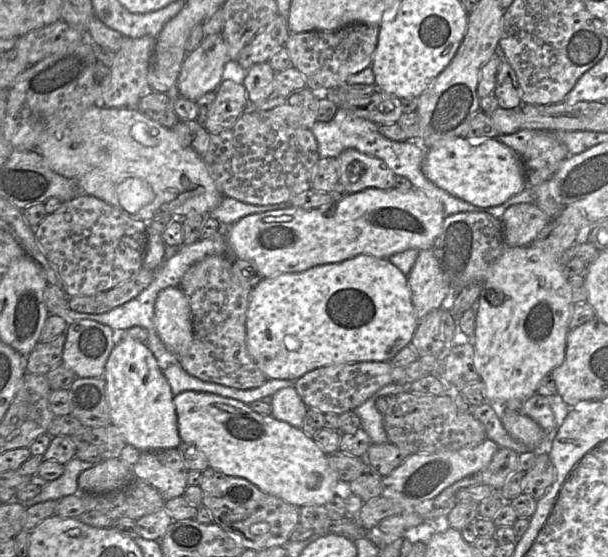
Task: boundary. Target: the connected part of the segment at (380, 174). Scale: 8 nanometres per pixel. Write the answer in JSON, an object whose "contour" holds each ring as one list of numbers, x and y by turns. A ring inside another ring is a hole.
{"contour":[[348,148,336,160,339,182,350,193,367,188,387,190,394,187,395,174,380,158]]}

